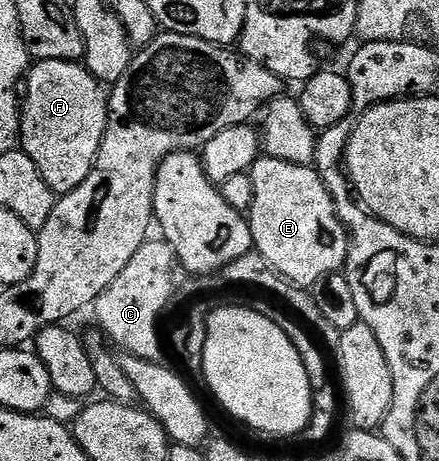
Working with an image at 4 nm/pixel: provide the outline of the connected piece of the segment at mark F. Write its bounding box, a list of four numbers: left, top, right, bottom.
[18,60,108,197]

